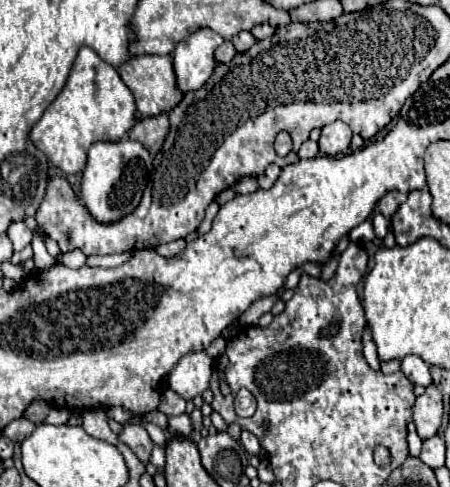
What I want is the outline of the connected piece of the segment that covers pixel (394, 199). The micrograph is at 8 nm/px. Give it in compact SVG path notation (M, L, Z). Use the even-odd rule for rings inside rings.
M389 191L379 203L377 203L377 209L381 211L381 215L385 219L391 219L395 215L395 209L399 209L399 205L407 199L405 193L399 193L399 191Z

